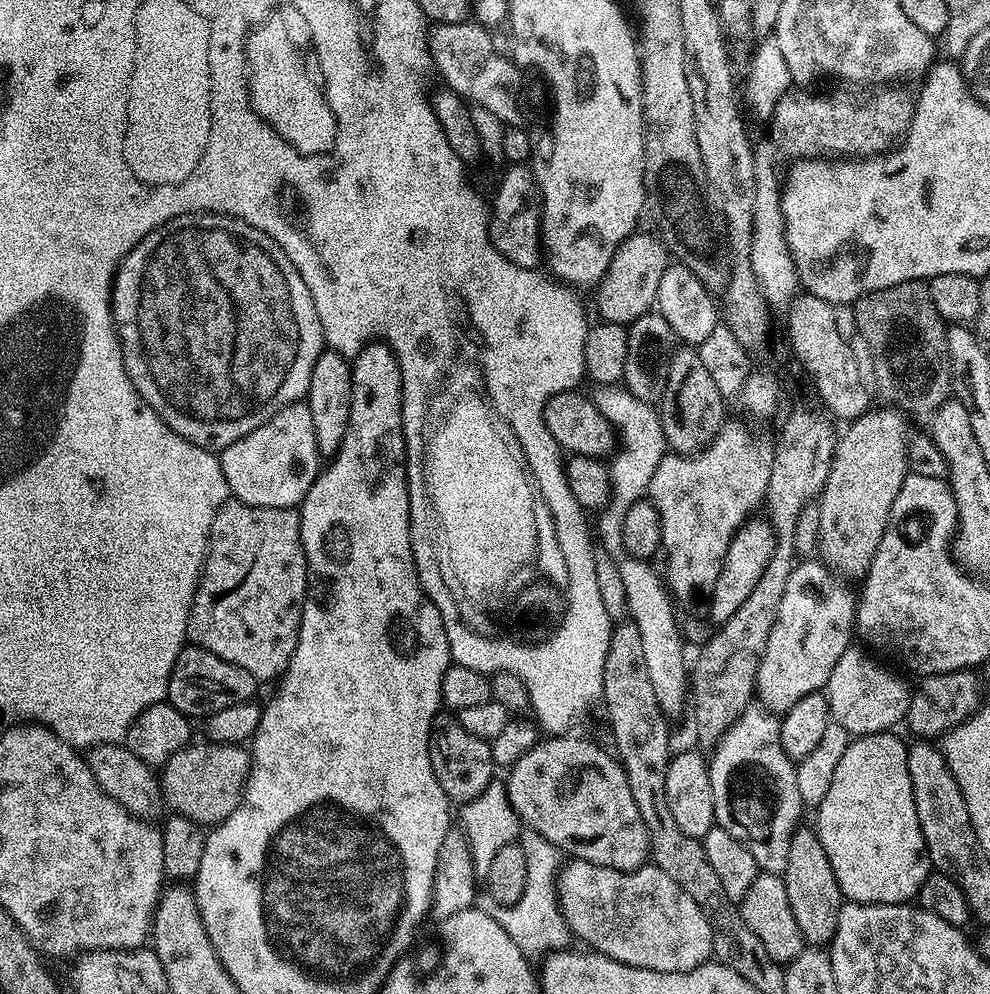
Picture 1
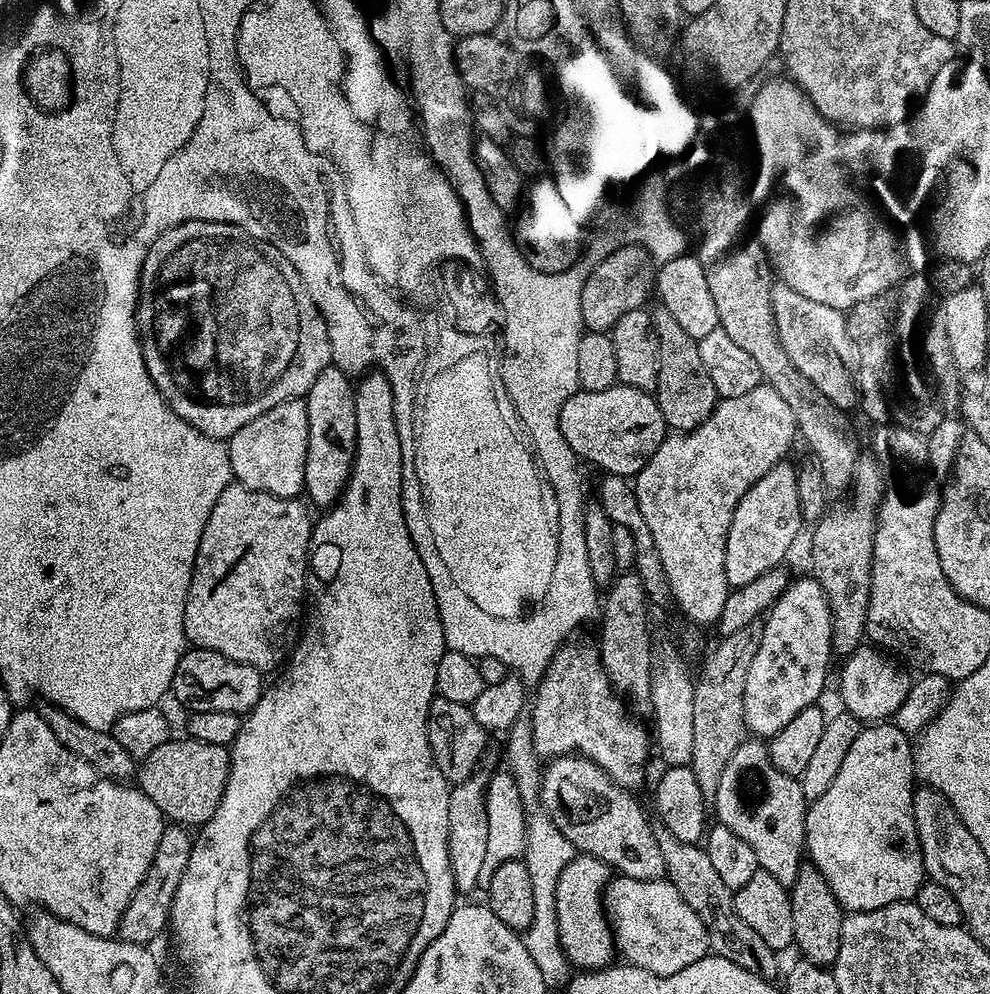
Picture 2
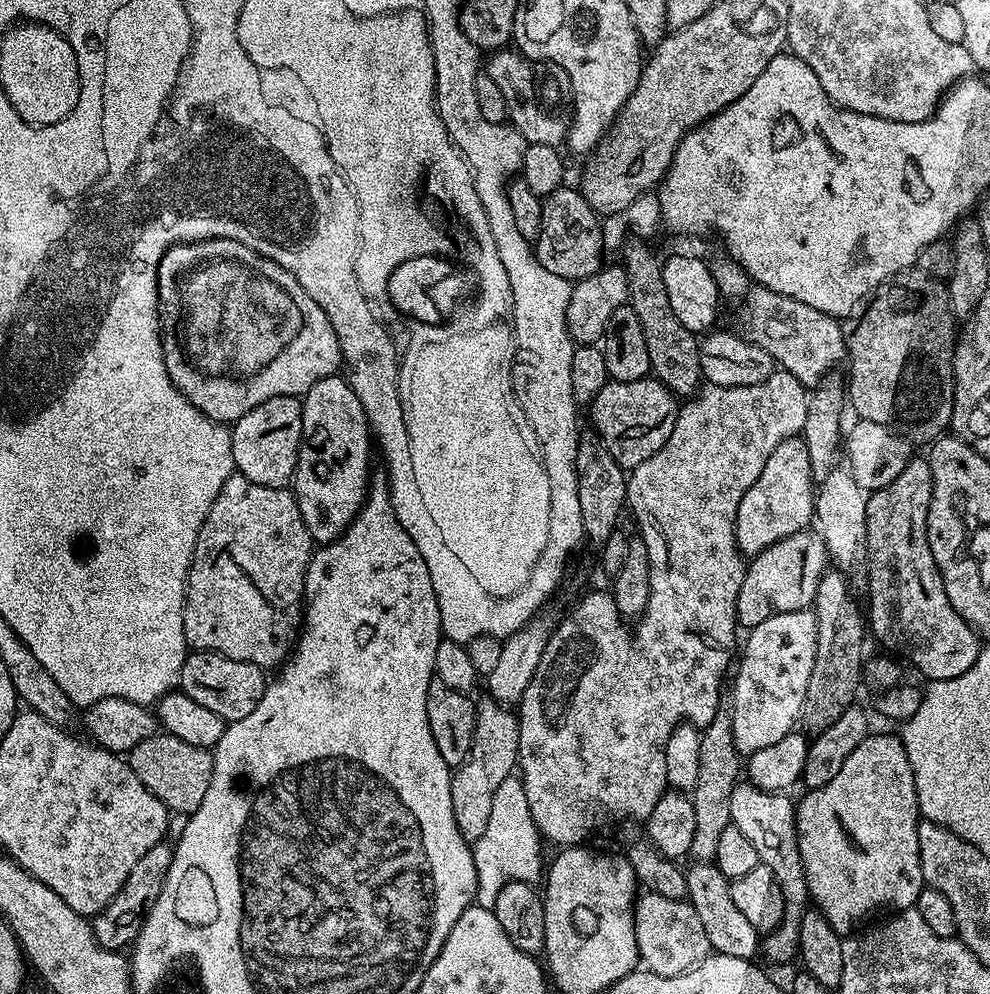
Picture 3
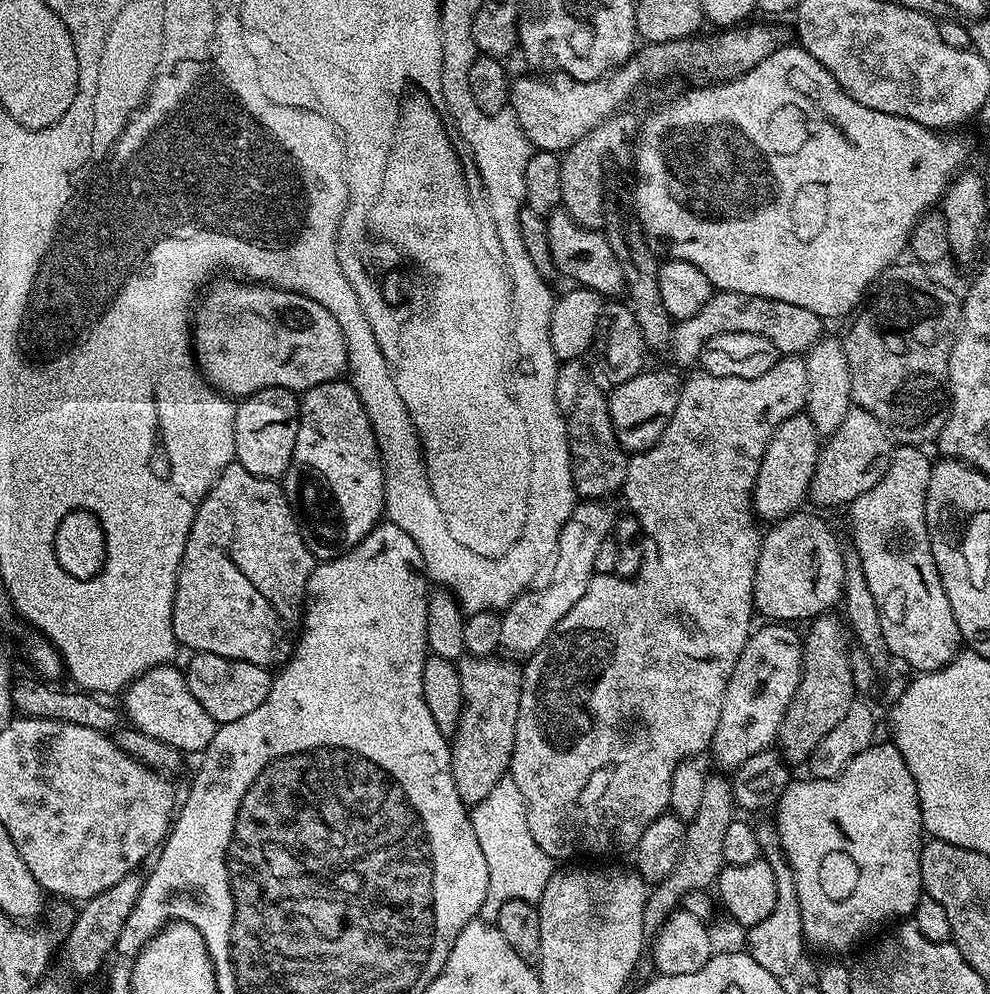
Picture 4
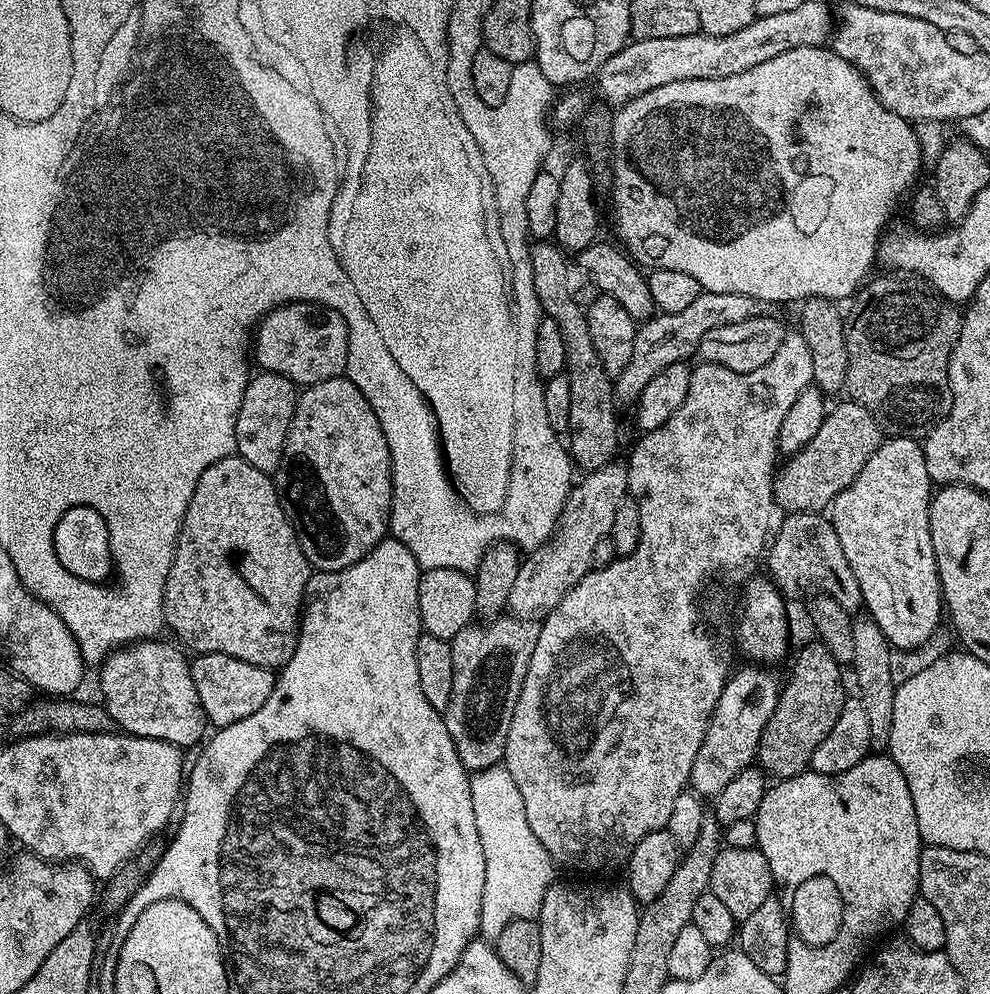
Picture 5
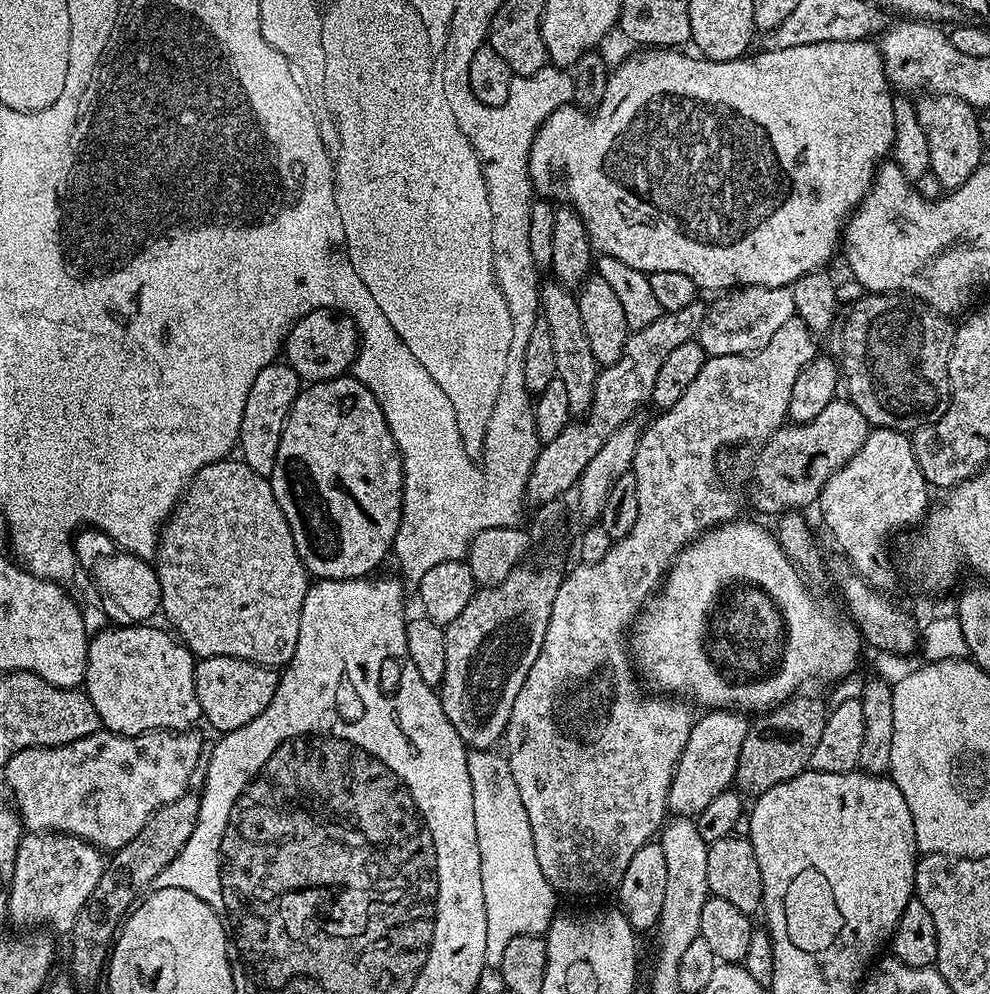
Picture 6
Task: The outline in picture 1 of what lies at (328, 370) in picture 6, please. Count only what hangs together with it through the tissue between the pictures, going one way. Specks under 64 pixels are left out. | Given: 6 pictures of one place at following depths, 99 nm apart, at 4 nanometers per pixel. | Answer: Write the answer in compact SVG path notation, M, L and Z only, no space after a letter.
M210 212L174 218L169 224L163 224L158 230L145 234L142 242L130 250L128 257L117 268L116 279L112 282L112 323L116 335L120 337L126 374L130 374L130 382L134 390L138 390L141 400L164 419L170 430L182 434L182 438L194 442L194 446L209 450L222 450L238 442L238 438L262 426L262 422L278 414L278 410L287 404L304 400L310 386L310 374L314 374L314 362L318 362L321 352L326 348L322 322L318 318L318 310L314 310L314 298L310 298L310 290L306 290L302 274L294 262L286 258L278 242L244 220Z

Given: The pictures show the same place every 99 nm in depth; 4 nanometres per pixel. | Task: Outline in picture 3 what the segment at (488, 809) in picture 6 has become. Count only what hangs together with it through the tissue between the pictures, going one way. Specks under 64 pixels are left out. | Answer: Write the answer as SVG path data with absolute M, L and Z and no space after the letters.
M513 774L494 790L494 807L490 809L490 822L486 822L486 830L482 838L478 838L471 845L474 866L476 867L476 899L475 903L482 908L491 908L498 898L498 890L510 882L526 882L535 885L542 876L542 864L540 868L540 844L542 837L536 829L534 818L530 814L530 802L526 802L526 790L519 775Z

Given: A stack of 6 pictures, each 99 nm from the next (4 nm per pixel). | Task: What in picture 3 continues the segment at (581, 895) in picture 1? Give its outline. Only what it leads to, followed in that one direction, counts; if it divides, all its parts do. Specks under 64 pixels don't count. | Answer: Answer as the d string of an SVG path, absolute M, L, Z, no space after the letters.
M645 891L636 901L634 938L638 942L640 964L647 971L659 976L677 976L683 972L688 972L710 955L706 930L702 927L702 921L698 919L698 914L694 914L694 906L689 904L687 900L662 898L662 894L654 894L649 891Z

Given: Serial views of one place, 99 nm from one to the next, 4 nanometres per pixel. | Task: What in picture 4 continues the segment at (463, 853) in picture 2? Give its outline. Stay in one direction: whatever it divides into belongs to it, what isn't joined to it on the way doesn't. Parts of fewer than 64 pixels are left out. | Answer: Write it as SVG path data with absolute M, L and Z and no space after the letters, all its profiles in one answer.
M465 655L459 661L458 667L462 678L462 714L458 722L458 730L450 738L452 749L452 773L454 786L458 786L458 798L469 806L482 802L498 782L509 775L512 767L512 751L516 737L516 723L518 722L518 706L520 705L520 677L522 668L519 663L511 659L499 660L499 655L471 656Z

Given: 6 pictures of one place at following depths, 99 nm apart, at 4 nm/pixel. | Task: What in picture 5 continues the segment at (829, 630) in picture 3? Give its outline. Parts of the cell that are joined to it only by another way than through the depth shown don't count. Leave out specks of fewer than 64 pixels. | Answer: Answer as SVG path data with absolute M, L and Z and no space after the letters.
M813 642L797 654L788 681L783 681L774 714L770 714L766 730L762 730L758 764L769 777L788 780L800 772L809 771L818 742L830 734L838 714L842 714L846 693L840 672L841 664L824 644Z

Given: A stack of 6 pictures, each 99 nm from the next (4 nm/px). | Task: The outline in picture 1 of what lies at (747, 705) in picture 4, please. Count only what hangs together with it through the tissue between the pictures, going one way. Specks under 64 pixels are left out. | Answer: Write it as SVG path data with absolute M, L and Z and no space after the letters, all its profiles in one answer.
M804 558L793 567L790 582L786 582L786 594L782 594L782 606L778 606L778 618L770 630L766 650L758 666L754 696L759 707L767 708L773 714L783 714L790 710L790 706L794 706L794 702L806 698L806 694L814 694L827 685L830 670L834 670L838 658L846 654L854 640L858 596L847 587L851 588L819 559Z

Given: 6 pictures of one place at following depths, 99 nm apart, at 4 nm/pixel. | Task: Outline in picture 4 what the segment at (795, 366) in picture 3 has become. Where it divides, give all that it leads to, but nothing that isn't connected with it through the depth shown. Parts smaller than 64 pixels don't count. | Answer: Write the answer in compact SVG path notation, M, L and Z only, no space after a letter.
M716 290L713 291L710 302L706 302L706 306L702 306L702 310L694 314L694 318L681 320L673 327L671 363L695 365L700 359L702 346L706 346L706 342L710 342L710 338L718 334L758 334L774 342L774 346L784 356L799 357L821 339L820 324L822 318L818 314L802 310L802 306L794 306L790 302L778 302L774 298L762 298L754 294Z

